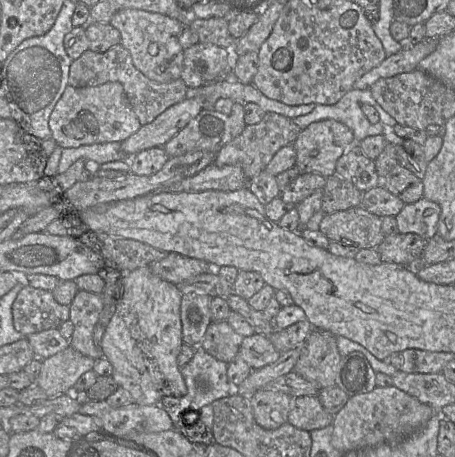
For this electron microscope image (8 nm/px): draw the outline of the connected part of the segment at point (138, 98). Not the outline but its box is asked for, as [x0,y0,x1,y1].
[68,43,188,125]

